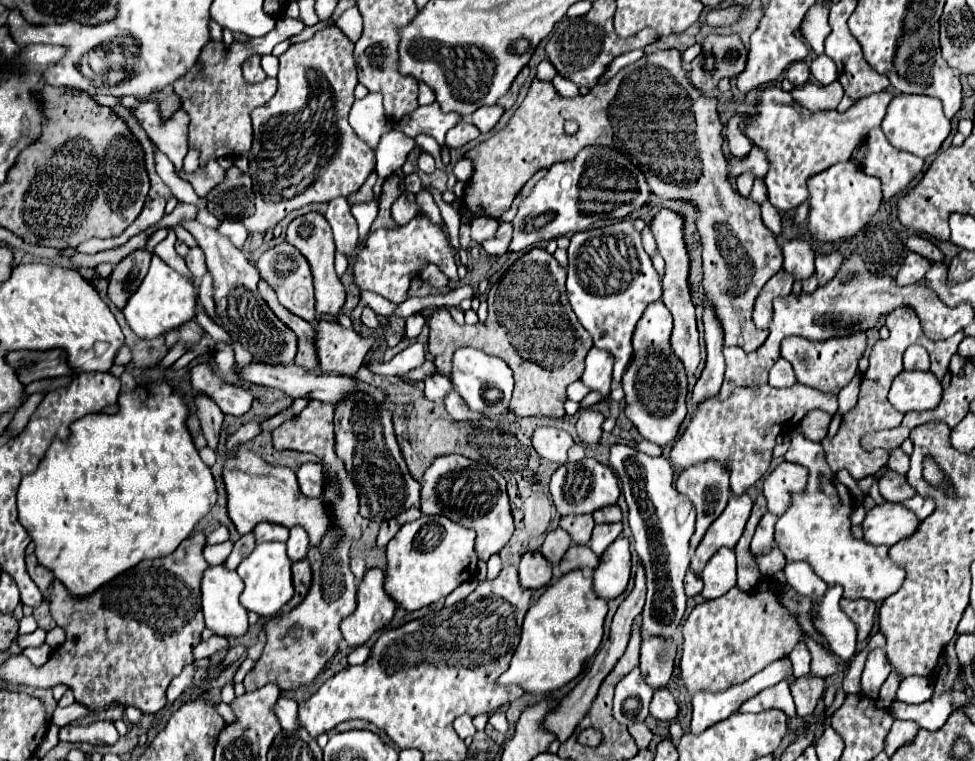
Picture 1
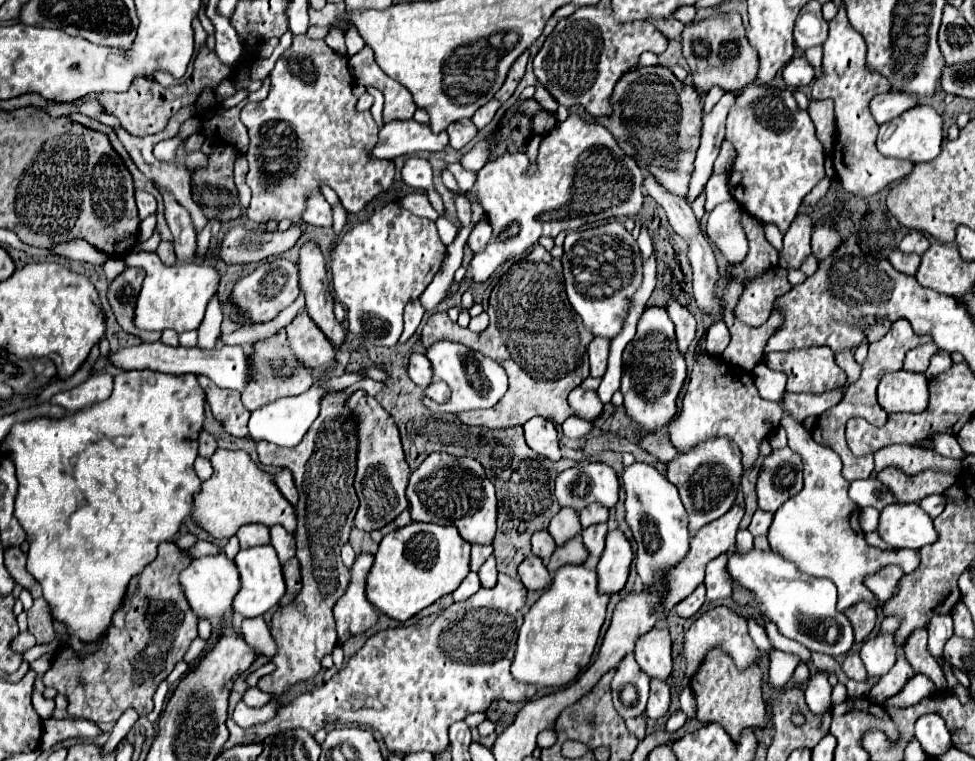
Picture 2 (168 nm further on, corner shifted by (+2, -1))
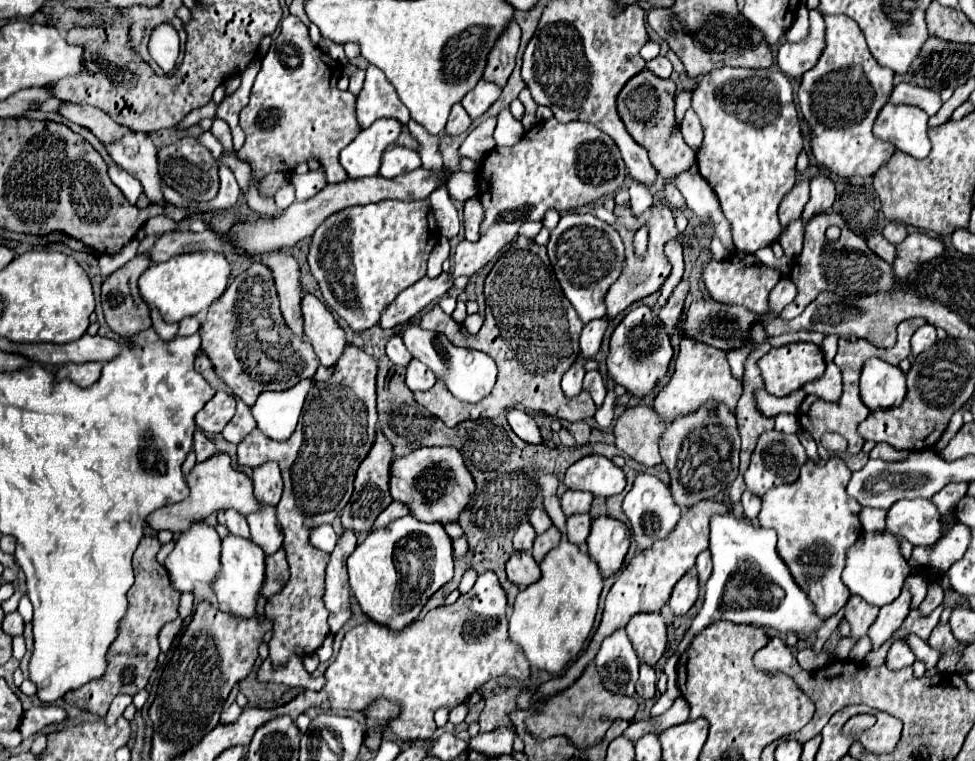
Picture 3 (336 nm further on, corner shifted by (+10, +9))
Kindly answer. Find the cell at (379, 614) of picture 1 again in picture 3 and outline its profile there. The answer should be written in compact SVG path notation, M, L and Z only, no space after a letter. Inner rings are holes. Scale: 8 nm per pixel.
M345 530L327 564L327 578L325 578L325 606L329 610L329 626L331 634L337 634L337 630L349 620L351 610L349 610L349 582L347 582L347 558L355 550L357 538L355 532Z

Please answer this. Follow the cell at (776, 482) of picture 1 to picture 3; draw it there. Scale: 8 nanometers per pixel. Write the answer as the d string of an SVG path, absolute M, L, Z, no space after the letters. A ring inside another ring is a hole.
M771 430L771 432L765 432L759 436L759 442L751 454L751 462L749 462L749 468L743 474L743 478L745 478L747 488L753 494L763 496L767 490L771 490L775 486L795 482L799 478L799 468L805 462L807 462L807 454L805 454L805 448L801 446L797 434L783 434L783 432Z

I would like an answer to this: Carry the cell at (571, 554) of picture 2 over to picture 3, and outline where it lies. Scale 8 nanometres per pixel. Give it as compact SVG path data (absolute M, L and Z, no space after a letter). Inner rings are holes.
M551 526L547 532L539 534L535 538L535 544L533 544L533 558L535 558L535 562L541 562L545 558L545 554L559 544L559 540L561 540L561 532L555 526Z

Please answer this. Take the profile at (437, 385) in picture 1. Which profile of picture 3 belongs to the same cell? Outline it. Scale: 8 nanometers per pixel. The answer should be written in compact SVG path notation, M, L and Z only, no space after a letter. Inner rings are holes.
M393 336L393 338L387 342L385 350L387 350L389 360L391 360L391 362L395 362L395 364L399 364L399 366L409 364L409 362L411 362L411 358L413 358L413 356L411 356L411 352L405 348L405 344L403 344L401 336Z

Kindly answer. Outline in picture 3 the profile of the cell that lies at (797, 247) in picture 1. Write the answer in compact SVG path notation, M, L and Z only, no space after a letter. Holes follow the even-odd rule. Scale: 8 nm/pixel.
M801 180L795 184L795 188L791 188L791 192L787 192L787 196L779 204L781 226L787 226L791 220L799 220L807 200L809 200L809 180Z

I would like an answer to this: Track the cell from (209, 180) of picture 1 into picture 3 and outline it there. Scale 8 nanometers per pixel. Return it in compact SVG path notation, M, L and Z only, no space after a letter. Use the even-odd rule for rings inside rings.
M63 102L57 112L69 120L69 122L75 122L83 128L87 128L89 132L93 132L99 140L103 142L109 142L109 140L115 140L117 136L123 136L123 132L129 132L127 128L121 128L119 124L115 124L111 118L107 118L101 110L97 108L91 108L91 106L77 106L77 104L69 104L69 102Z

